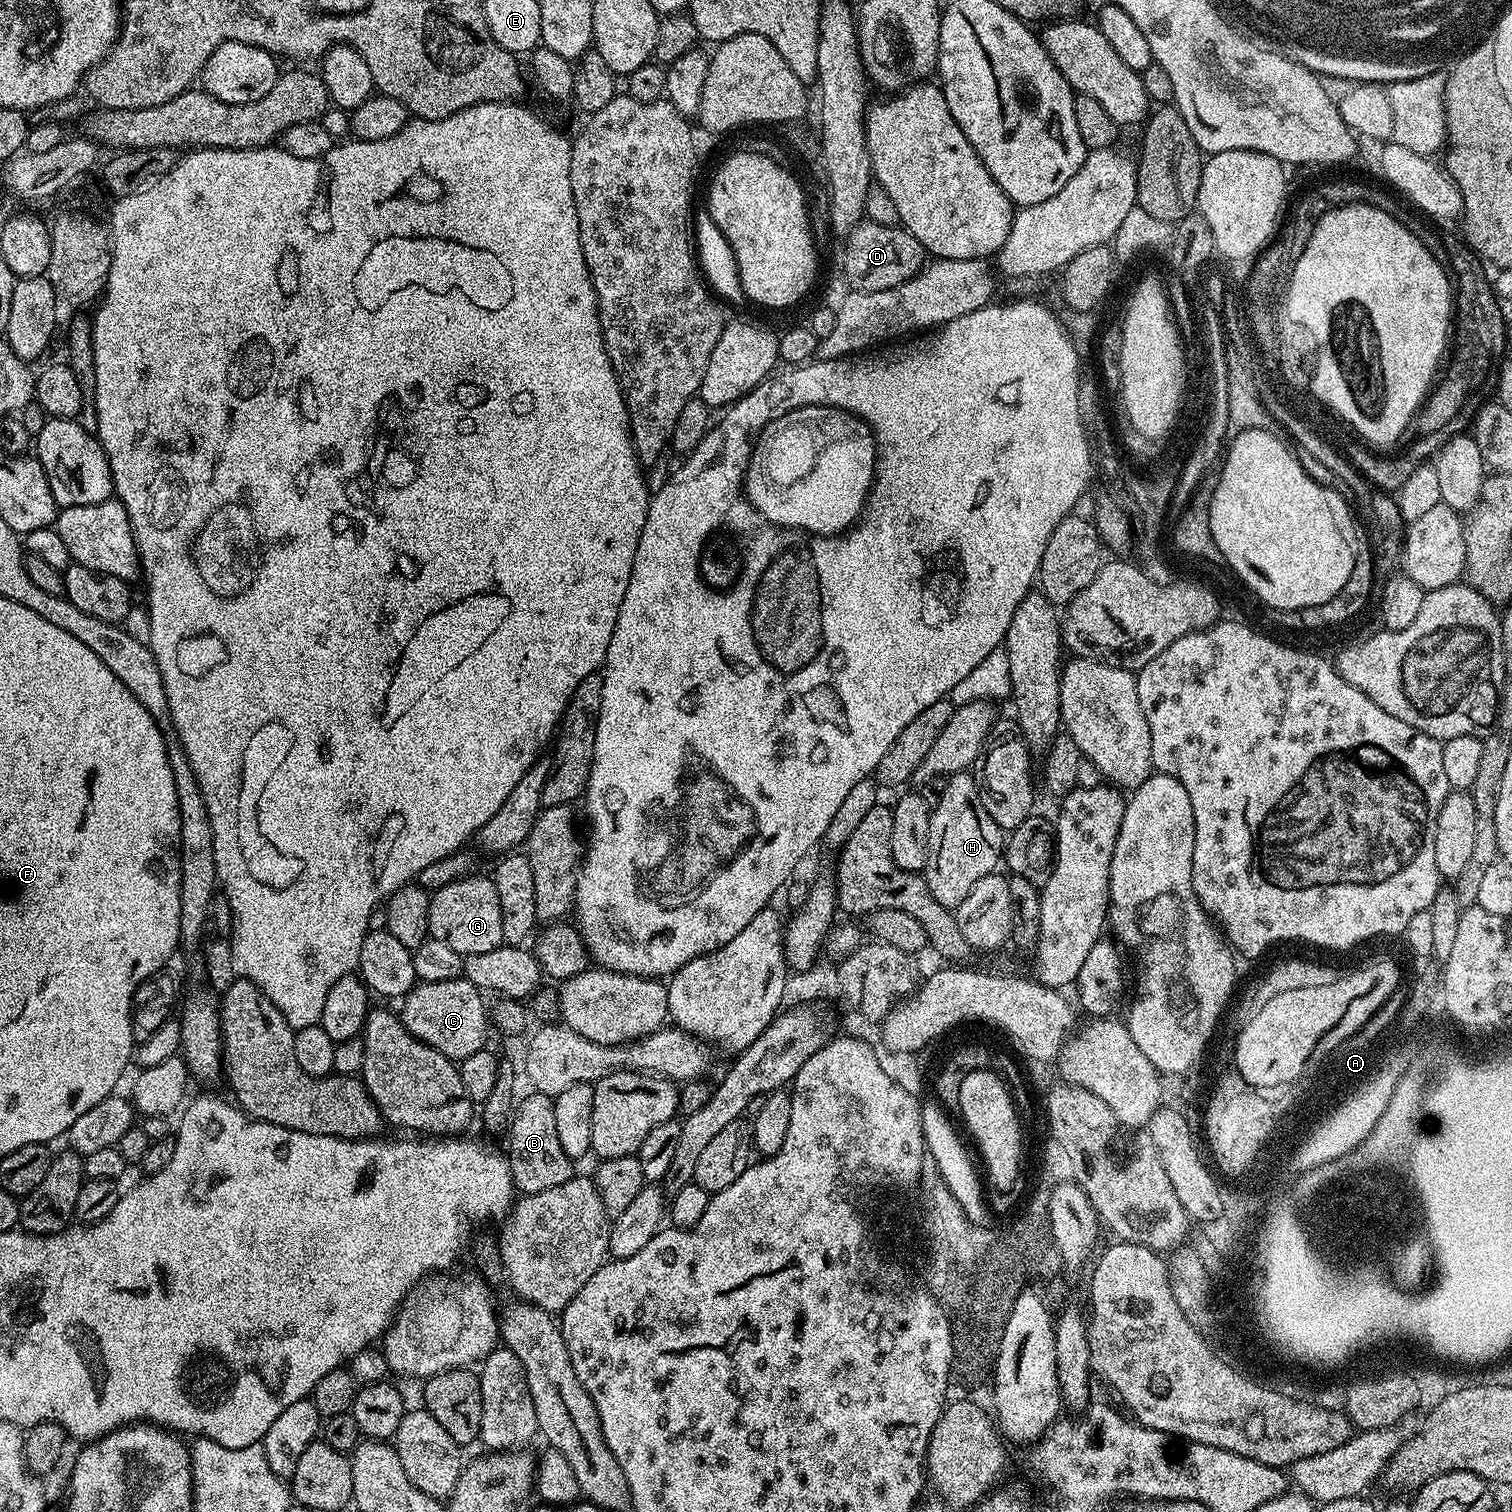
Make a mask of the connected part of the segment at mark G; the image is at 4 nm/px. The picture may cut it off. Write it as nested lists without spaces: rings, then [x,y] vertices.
[[[469,874],[431,893],[430,918],[428,919],[428,934],[431,939],[451,946],[458,950],[460,956],[481,954],[494,950],[504,944],[502,934],[502,906],[498,906],[498,890],[487,875]]]

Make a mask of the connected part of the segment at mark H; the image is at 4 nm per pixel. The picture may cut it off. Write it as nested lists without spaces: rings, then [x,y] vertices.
[[[971,771],[956,772],[947,777],[942,790],[942,799],[938,801],[938,806],[932,809],[930,850],[922,873],[924,881],[930,886],[930,894],[934,894],[934,898],[938,898],[938,902],[942,902],[944,908],[955,910],[962,902],[962,898],[966,898],[966,894],[970,894],[970,890],[974,887],[974,882],[978,882],[978,878],[986,878],[997,871],[996,863],[998,865],[1001,863],[1005,843],[1005,829],[1000,828],[998,822],[994,822],[994,818],[990,818],[990,814],[986,814],[986,806],[982,806],[982,798],[978,794],[978,786]]]

